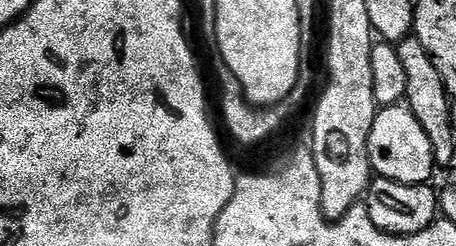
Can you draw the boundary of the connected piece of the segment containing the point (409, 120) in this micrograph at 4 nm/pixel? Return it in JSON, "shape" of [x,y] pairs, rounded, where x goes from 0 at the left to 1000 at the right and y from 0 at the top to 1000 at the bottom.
{"shape":[[[884,423],[836,439],[820,484],[820,516],[811,516],[807,626],[816,667],[816,699],[827,720],[844,720],[864,744],[893,752],[936,752],[950,728],[947,687],[958,683],[947,626],[947,585],[925,533],[925,500]]]}

